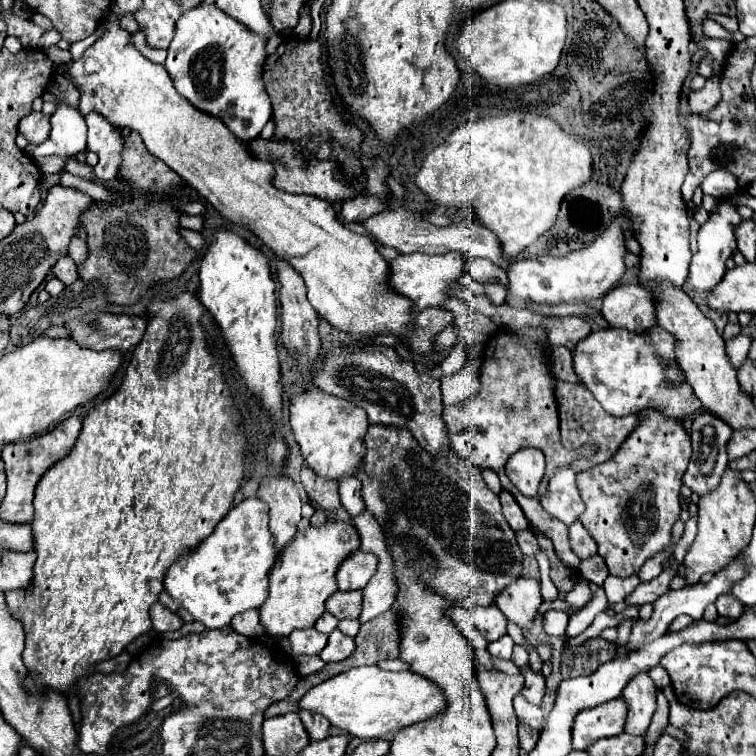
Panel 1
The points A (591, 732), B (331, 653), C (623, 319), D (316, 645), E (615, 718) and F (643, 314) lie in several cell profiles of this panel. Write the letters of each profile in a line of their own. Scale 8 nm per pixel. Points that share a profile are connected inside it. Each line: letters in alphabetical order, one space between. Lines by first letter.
A E
B
C F
D

